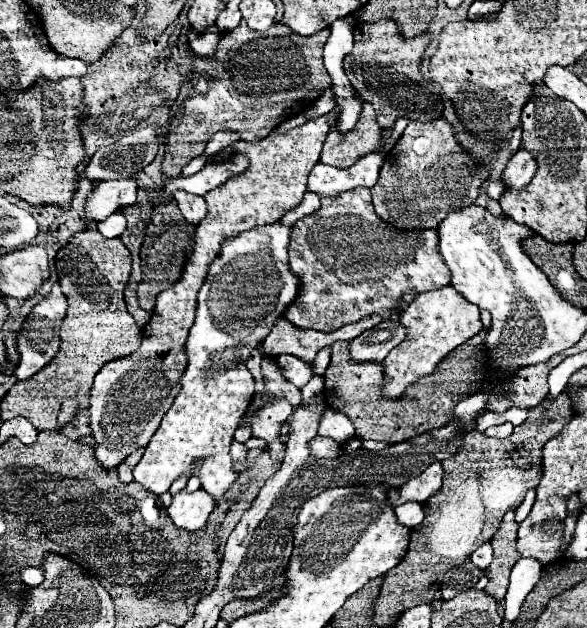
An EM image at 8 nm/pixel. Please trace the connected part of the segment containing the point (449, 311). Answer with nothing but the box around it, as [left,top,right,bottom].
[383,286,483,398]

